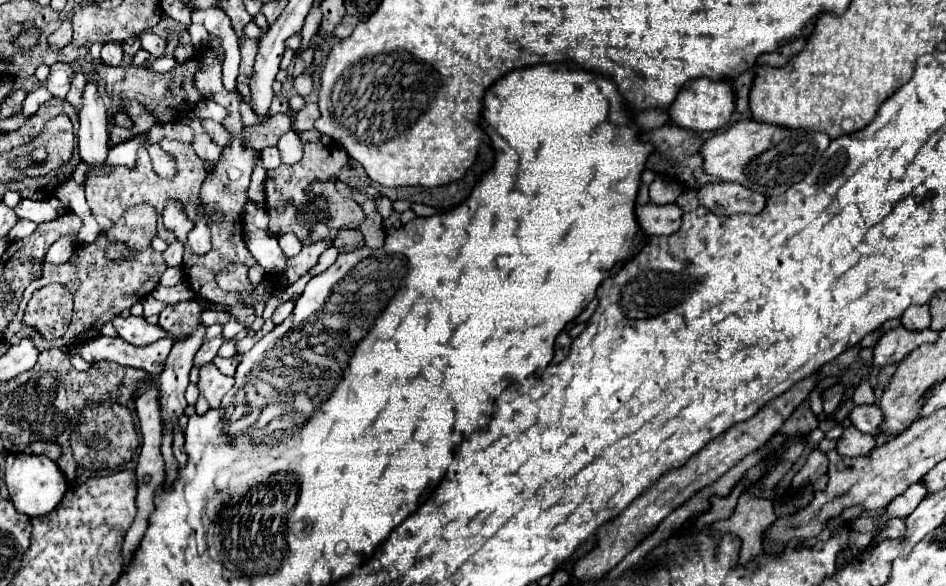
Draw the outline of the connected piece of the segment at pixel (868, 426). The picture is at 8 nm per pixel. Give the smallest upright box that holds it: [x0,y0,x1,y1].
[848,405,882,435]

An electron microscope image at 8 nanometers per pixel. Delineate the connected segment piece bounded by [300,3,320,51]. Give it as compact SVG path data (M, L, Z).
M314 3L314 7L310 9L310 13L308 13L306 21L304 21L304 27L302 27L302 47L300 47L300 51L308 47L310 39L318 31L318 25L320 25L320 3Z

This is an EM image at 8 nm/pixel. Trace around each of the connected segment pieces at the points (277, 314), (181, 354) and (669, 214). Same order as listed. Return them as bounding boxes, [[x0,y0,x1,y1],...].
[[272,301,294,325],[158,329,204,431],[636,203,682,235]]

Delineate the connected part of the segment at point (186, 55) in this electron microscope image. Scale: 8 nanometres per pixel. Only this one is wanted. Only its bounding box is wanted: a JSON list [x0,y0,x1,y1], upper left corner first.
[174,31,192,63]

